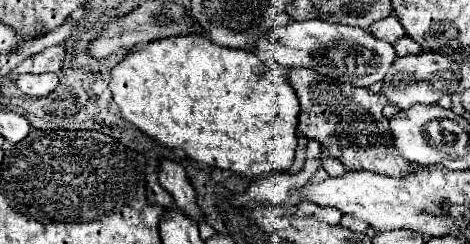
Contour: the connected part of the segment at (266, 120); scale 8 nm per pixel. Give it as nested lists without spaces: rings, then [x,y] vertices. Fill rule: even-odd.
[[[178,35],[150,41],[134,49],[114,69],[110,91],[122,117],[144,135],[170,149],[182,149],[190,159],[210,167],[228,169],[244,177],[288,171],[296,149],[296,123],[300,103],[280,69],[270,69],[252,51],[210,43],[202,35]]]

